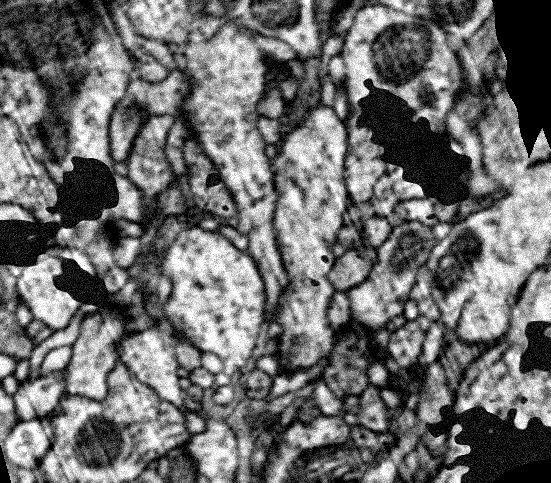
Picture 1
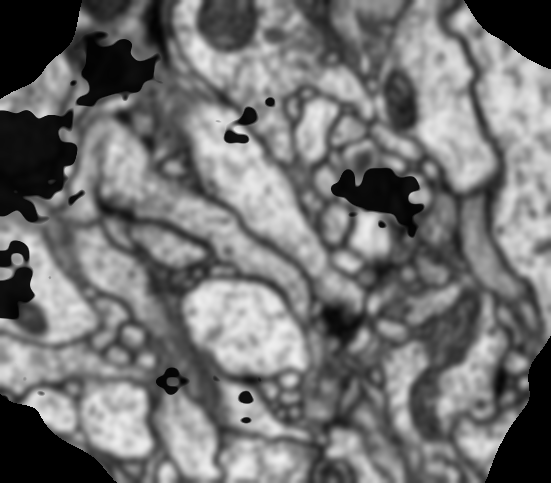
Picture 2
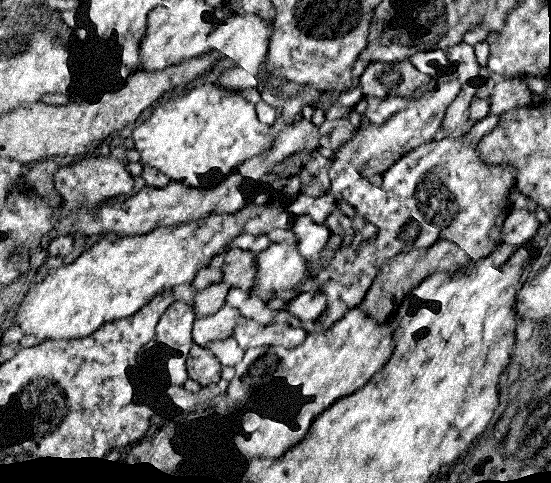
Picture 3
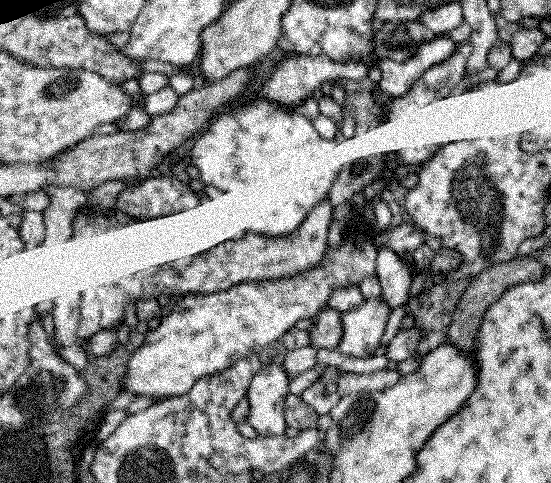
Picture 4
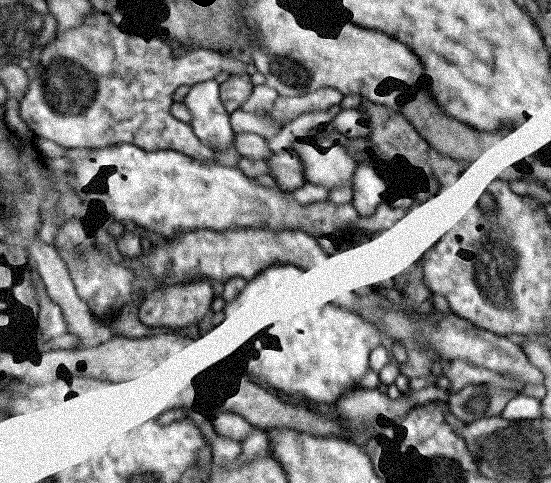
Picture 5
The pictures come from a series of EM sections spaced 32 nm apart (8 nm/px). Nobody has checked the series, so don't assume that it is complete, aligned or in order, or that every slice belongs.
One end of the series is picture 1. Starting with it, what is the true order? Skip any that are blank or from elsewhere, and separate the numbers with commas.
1, 2, 4, 5, 3

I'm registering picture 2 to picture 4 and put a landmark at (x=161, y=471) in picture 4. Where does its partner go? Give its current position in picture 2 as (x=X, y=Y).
(x=240, y=27)

